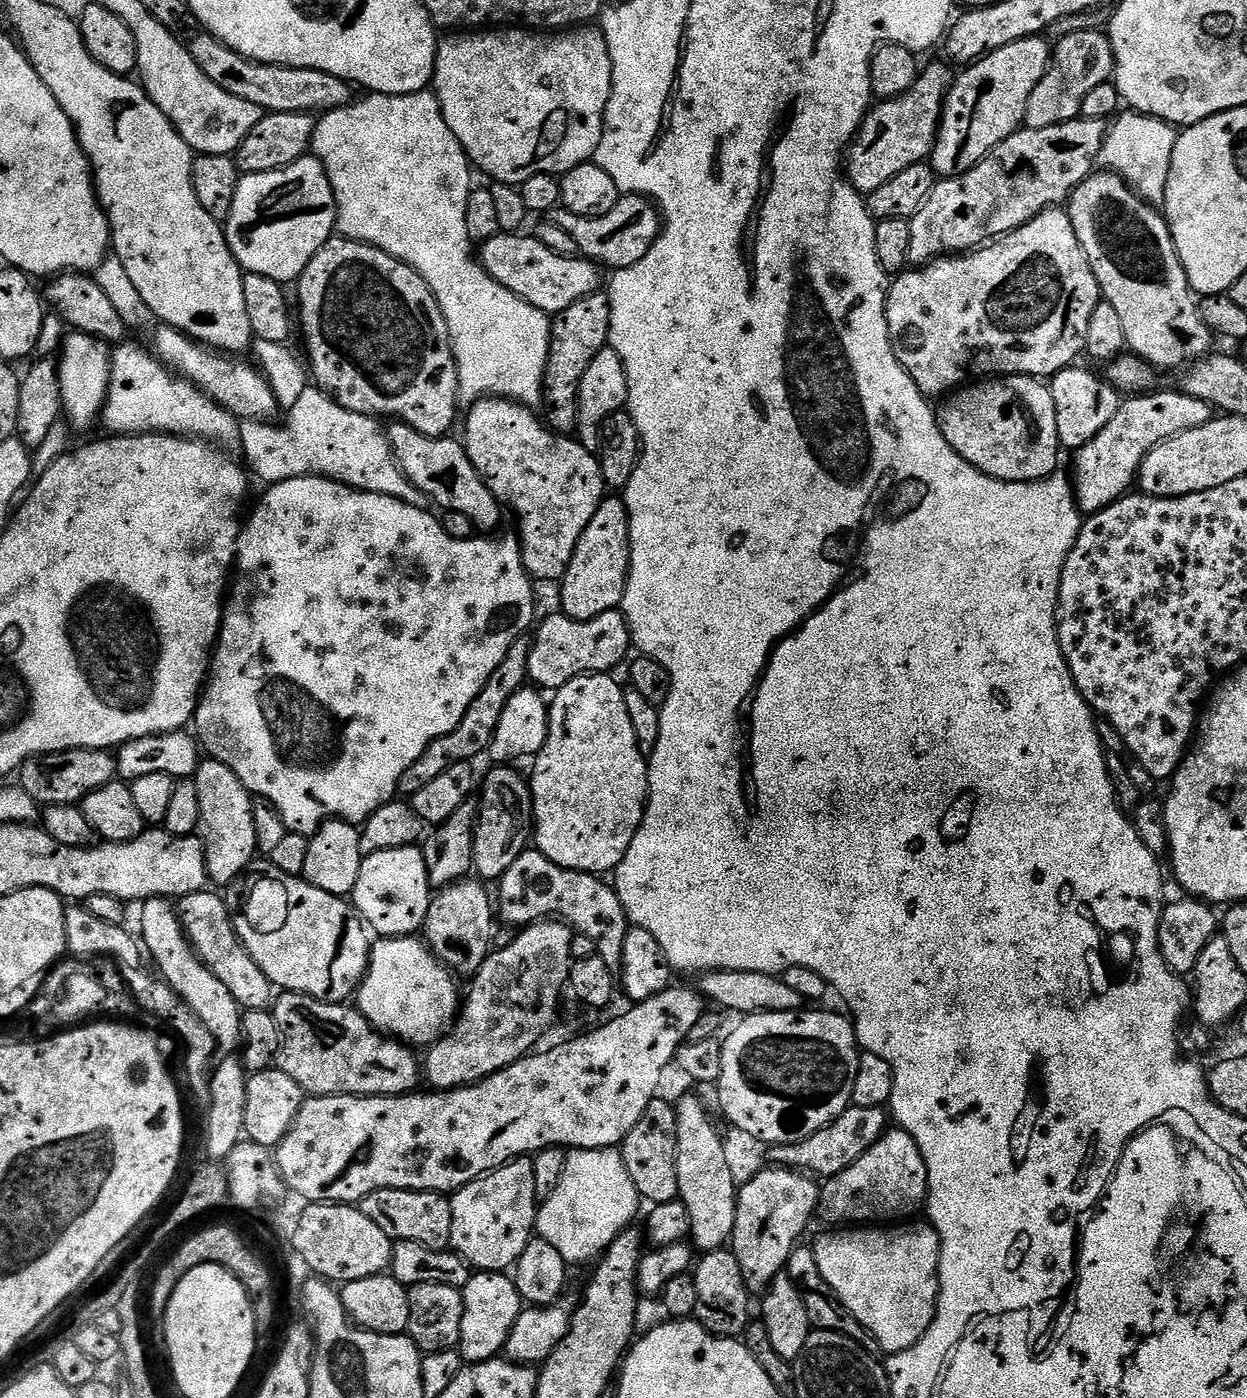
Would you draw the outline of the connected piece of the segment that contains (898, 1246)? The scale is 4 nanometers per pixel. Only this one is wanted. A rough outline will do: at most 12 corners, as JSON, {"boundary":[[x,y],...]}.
{"boundary":[[931,1223],[828,1230],[830,1290],[888,1354],[936,1313]]}

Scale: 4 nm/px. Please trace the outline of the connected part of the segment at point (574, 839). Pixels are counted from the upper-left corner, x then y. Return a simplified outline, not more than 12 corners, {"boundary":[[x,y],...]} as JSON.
{"boundary":[[612,674],[555,689],[534,844],[608,874],[648,805]]}

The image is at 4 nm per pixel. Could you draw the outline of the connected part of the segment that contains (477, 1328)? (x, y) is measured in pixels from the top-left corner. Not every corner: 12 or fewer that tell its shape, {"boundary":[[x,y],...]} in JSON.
{"boundary":[[477,1271],[462,1293],[461,1361],[503,1353],[522,1311],[515,1279]]}

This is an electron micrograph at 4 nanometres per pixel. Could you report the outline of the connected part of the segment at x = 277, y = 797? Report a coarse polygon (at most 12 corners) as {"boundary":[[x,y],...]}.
{"boundary":[[324,476],[240,529],[194,732],[360,826],[537,619],[515,535]]}

